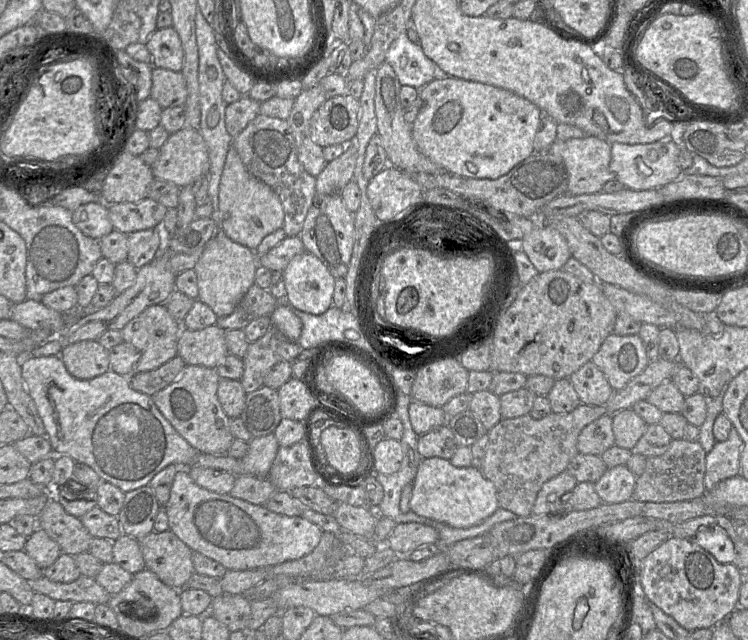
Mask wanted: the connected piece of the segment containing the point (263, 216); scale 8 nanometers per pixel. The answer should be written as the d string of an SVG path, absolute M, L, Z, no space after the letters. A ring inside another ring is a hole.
M230 146L220 178L218 193L220 231L236 243L255 251L264 237L284 224L284 210L278 195L245 167L236 149Z

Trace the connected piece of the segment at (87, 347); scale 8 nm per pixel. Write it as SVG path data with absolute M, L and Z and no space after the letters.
M83 340L64 346L60 357L77 379L92 379L110 370L109 350L98 340Z

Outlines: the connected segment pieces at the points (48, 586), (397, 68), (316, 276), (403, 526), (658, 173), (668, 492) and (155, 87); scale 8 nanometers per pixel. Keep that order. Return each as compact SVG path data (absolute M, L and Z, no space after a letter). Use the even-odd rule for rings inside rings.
M80 576L71 583L53 582L46 577L28 581L34 593L46 595L56 601L91 602L107 604L112 596L95 578Z
M402 32L389 46L385 61L395 71L400 84L423 88L434 79L436 64Z
M313 253L295 256L283 271L286 302L296 309L319 315L333 305L335 277Z
M417 522L398 523L387 539L398 555L406 556L414 549L428 543L438 543L437 530L429 525Z
M670 135L645 144L615 142L611 144L610 170L625 188L633 190L660 188L682 174L682 169L677 165L679 152L680 142L678 139L672 139Z
M673 439L665 453L647 457L646 466L641 475L636 477L632 500L639 502L678 502L701 497L705 492L705 456L698 441Z
M153 67L150 98L157 101L162 109L184 105L187 88L182 73Z

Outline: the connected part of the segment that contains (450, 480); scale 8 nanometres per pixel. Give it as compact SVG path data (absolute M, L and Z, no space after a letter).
M423 458L413 481L410 508L420 516L444 522L452 527L467 528L480 523L499 507L496 488L480 468L456 467L449 459Z

